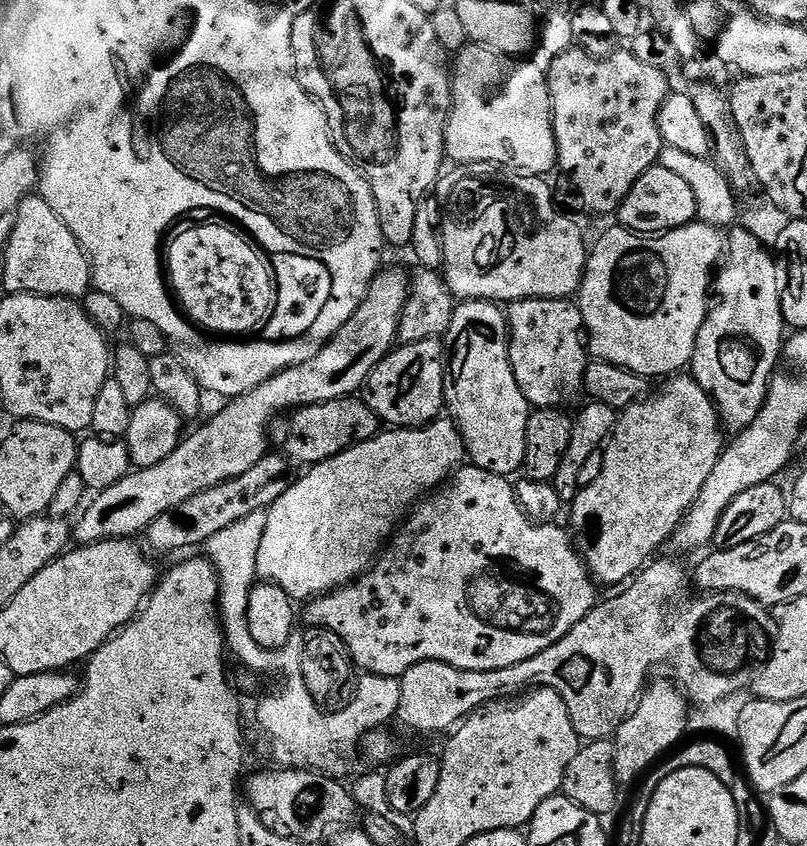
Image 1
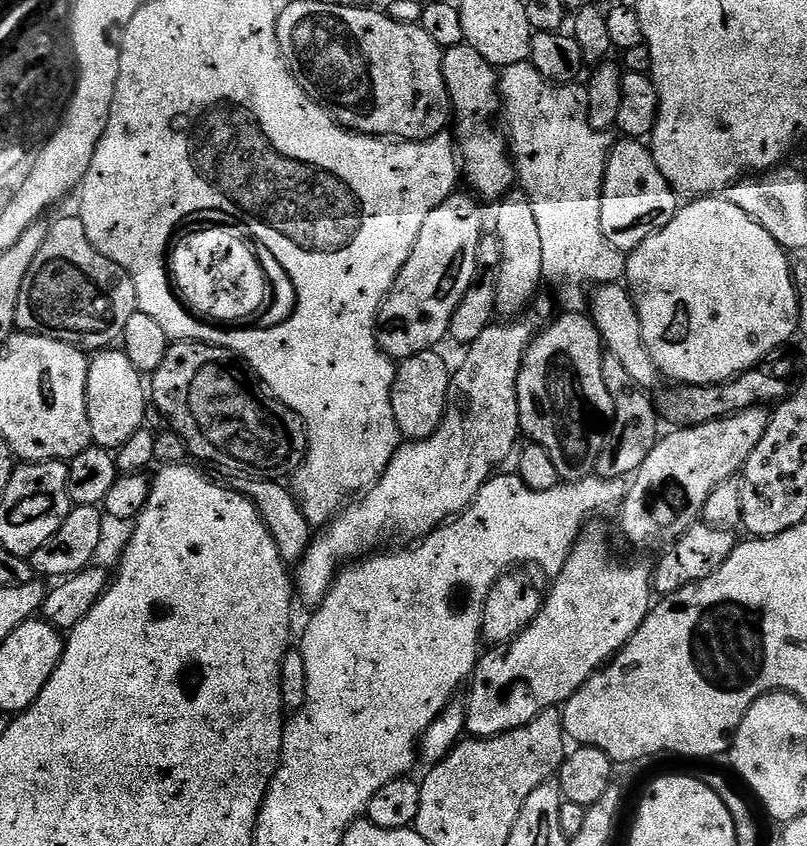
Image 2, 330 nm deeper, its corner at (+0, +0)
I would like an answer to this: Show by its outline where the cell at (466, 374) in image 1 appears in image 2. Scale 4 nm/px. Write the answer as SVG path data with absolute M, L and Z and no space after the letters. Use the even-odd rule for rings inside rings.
M513 190L501 196L496 208L494 235L502 242L502 262L498 274L496 310L501 317L512 318L536 296L540 284L545 283L542 270L542 238L538 221L534 219L534 206L523 190Z

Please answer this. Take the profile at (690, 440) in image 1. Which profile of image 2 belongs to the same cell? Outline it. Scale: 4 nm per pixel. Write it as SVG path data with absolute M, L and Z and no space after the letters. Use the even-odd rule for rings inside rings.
M589 527L587 531L577 540L576 545L572 547L570 558L566 558L566 566L562 566L560 573L551 581L552 589L546 592L543 597L538 614L534 618L534 622L530 622L530 626L526 626L526 630L522 630L516 635L515 640L510 644L502 644L499 646L489 647L488 653L481 655L476 662L476 670L470 677L470 685L472 689L468 692L468 700L466 699L466 728L473 737L487 738L490 736L501 736L504 732L509 732L515 728L523 728L529 724L535 716L540 712L545 712L548 708L554 708L563 705L572 695L578 691L585 682L590 679L595 672L599 672L621 648L632 635L638 630L638 626L642 626L642 622L647 618L650 609L653 607L654 599L654 576L644 564L619 564L612 557L612 552L608 549L608 540L599 532L598 529Z

